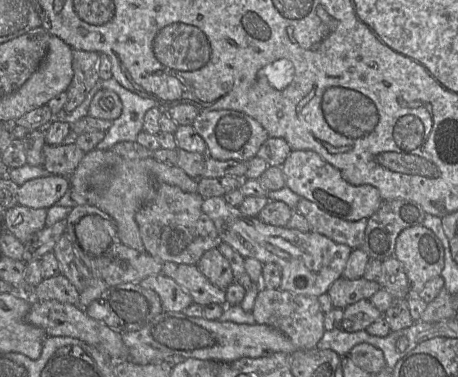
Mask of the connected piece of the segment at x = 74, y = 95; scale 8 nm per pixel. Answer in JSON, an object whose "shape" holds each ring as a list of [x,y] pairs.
{"shape":[[[73,50],[73,79],[68,87],[68,100],[63,108],[64,112],[72,112],[85,100],[90,90],[100,79],[98,52]]]}

